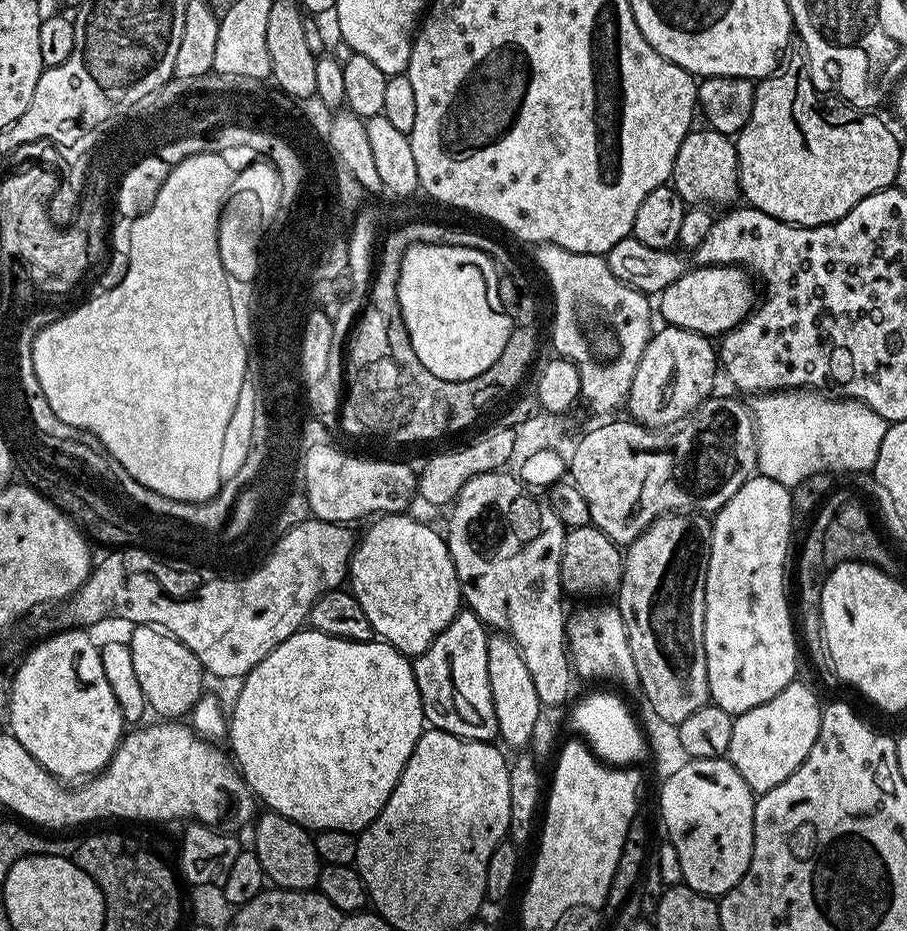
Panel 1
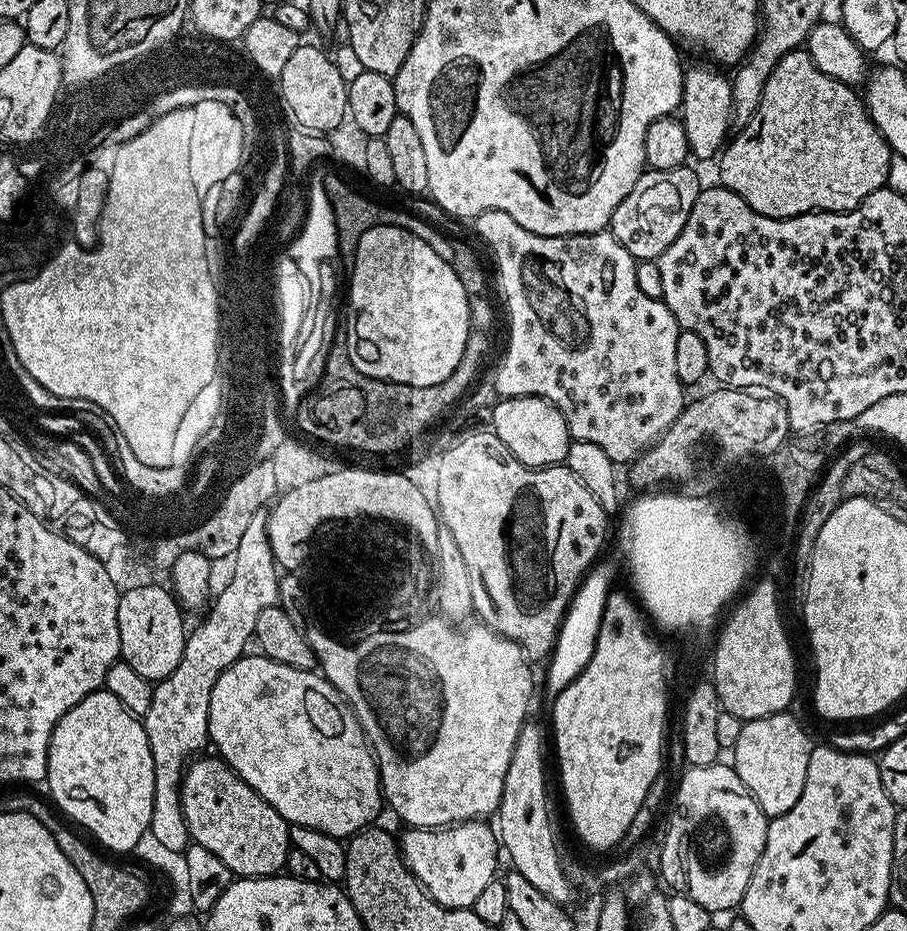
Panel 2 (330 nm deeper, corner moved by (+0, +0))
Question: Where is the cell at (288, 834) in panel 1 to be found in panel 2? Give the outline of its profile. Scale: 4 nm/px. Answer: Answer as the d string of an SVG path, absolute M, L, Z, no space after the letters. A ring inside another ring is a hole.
M207 756L193 759L180 781L180 805L189 837L222 858L233 877L277 875L288 863L288 821L223 760Z

